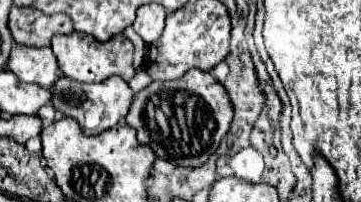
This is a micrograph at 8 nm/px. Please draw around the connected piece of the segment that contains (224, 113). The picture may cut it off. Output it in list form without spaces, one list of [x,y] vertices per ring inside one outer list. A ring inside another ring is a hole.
[[[203,70],[185,72],[185,76],[173,82],[151,82],[145,90],[133,96],[129,114],[125,116],[125,122],[137,130],[139,144],[151,146],[157,158],[165,158],[177,166],[193,166],[193,168],[205,164],[207,158],[215,154],[221,138],[229,130],[231,120],[233,120],[233,106],[225,88],[221,88],[221,84],[209,72]]]

